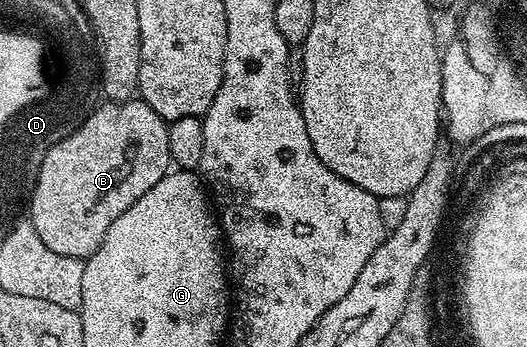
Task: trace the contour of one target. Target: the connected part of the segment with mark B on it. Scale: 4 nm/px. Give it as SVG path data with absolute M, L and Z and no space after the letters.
M134 97L128 101L109 101L98 106L83 121L75 133L71 133L63 141L59 141L49 151L44 170L39 173L40 187L37 190L35 226L39 237L43 237L43 245L47 249L55 249L55 253L63 253L63 257L75 257L86 260L99 249L103 237L107 237L107 229L122 213L127 213L147 189L159 185L159 181L171 170L166 120L151 109L151 105Z

